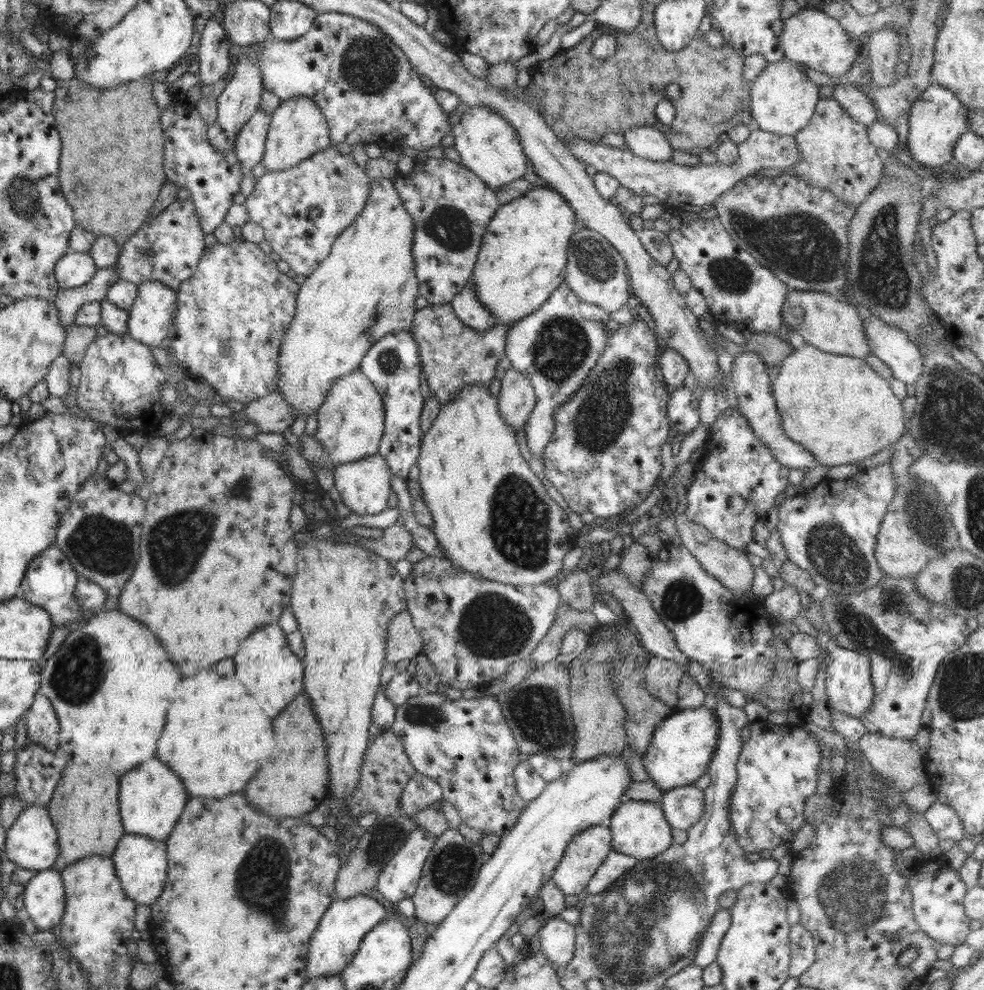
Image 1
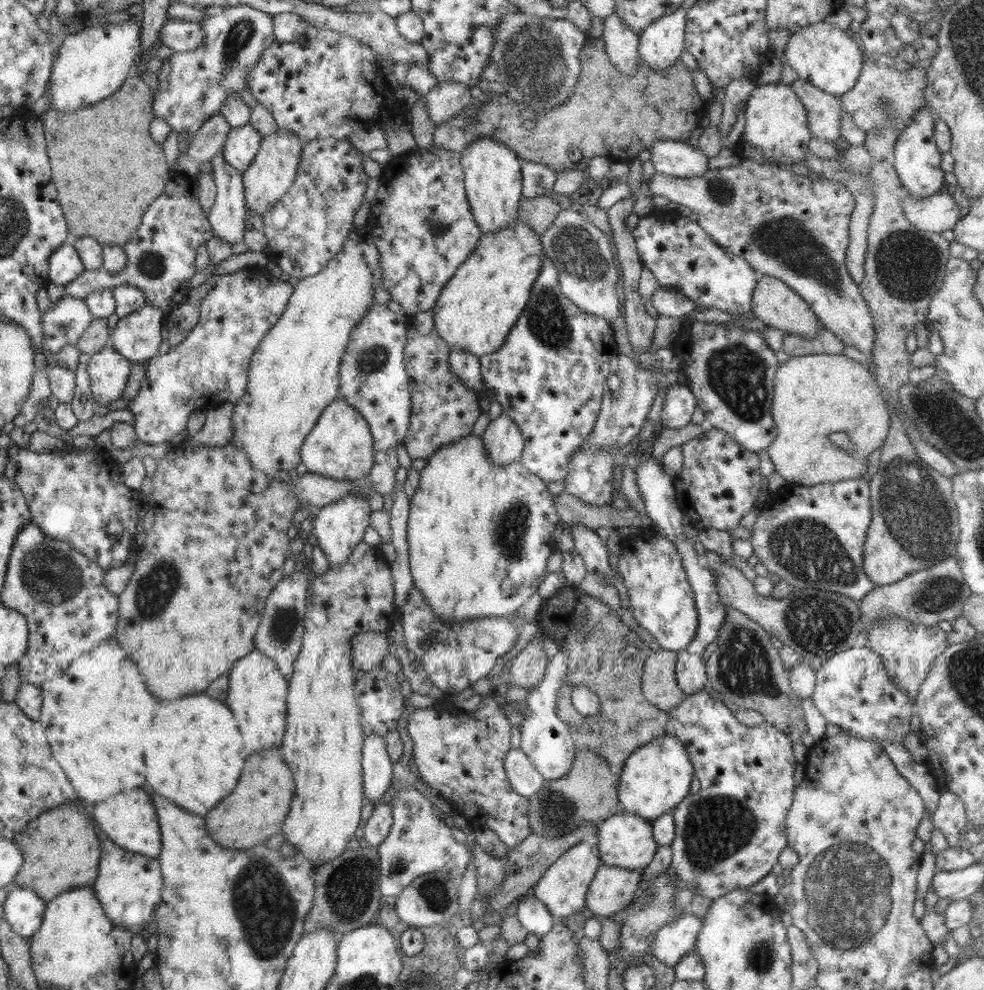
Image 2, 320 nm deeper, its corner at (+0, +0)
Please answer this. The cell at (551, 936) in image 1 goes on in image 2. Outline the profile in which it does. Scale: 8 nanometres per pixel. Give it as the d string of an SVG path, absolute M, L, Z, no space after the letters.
M531 894L523 896L515 915L528 932L538 937L547 933L556 922L556 918L546 908L546 905Z

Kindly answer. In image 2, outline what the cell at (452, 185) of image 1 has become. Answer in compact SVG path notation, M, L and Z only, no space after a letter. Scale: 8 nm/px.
M434 145L428 149L416 148L409 155L392 157L380 176L377 200L371 203L372 216L380 227L368 232L380 253L381 285L390 293L391 300L404 308L405 316L431 310L446 281L466 262L482 236L468 204L460 156Z

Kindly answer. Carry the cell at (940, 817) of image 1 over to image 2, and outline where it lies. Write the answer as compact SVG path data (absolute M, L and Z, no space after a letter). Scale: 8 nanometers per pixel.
M943 789L933 811L932 826L945 836L950 847L964 844L962 830L966 828L967 814L964 803L953 792Z

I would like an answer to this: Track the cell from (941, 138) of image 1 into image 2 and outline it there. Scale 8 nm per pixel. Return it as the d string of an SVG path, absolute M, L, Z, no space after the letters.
M925 105L908 121L906 129L901 132L893 149L892 161L898 179L904 186L904 191L908 191L916 199L932 196L940 192L946 184L945 172L941 168L942 155L934 143L934 121L936 121L934 114Z

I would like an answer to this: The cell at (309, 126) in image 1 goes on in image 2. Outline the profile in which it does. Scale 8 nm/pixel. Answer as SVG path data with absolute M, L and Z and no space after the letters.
M276 130L276 133L262 139L254 161L243 172L246 208L262 216L273 204L279 202L282 196L286 195L296 179L302 158L302 147L300 139L290 131L283 133Z

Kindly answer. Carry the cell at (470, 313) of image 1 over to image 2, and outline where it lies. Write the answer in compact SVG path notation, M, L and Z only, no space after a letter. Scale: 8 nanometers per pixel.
M459 348L449 354L449 369L476 395L484 389L481 379L481 364L478 356Z

